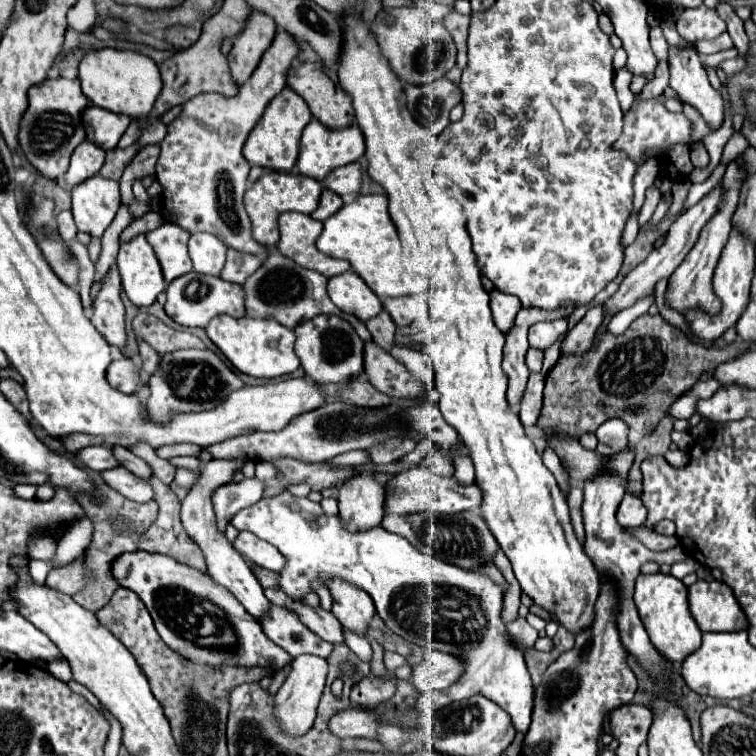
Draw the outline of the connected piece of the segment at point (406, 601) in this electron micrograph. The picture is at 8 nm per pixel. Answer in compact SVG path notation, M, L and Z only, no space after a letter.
M289 491L273 499L261 499L239 511L231 525L239 531L255 533L281 551L287 559L287 567L279 573L279 587L291 599L299 601L305 593L313 591L313 579L319 577L325 581L337 575L371 595L377 615L395 635L425 649L457 655L463 661L463 675L457 683L417 699L415 709L429 719L427 727L405 727L401 723L381 723L377 727L377 741L387 753L415 753L427 749L435 711L473 695L495 701L511 715L519 733L527 731L529 725L525 723L531 723L531 695L535 695L535 685L527 671L523 651L513 645L511 633L501 621L503 589L491 577L425 555L407 543L407 539L383 527L349 533L337 515L325 515L319 503L307 497L297 499Z

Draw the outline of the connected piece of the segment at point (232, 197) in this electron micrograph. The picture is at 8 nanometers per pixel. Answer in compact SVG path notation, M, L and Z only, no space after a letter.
M279 29L271 47L263 53L257 69L235 97L209 93L197 95L187 101L181 113L169 123L167 135L159 143L161 155L155 177L163 185L165 211L173 215L175 223L189 233L207 231L221 239L227 247L261 257L267 253L267 249L255 243L251 237L251 221L241 203L243 193L247 191L245 183L251 169L241 149L269 101L285 87L287 71L297 55L299 49L295 39Z

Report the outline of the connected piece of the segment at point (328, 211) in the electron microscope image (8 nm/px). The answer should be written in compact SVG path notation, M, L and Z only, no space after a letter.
M323 189L321 199L319 199L319 207L311 213L311 217L317 219L317 221L325 221L333 213L337 213L341 207L343 207L343 199L337 193L331 193L329 189Z

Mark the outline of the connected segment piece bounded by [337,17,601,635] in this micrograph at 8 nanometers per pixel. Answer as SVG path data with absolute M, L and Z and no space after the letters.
M359 17L343 19L343 23L347 23L347 35L337 73L341 87L353 97L357 125L365 135L365 157L369 159L369 175L387 191L389 215L399 231L405 267L411 273L417 271L417 275L422 273L423 279L429 279L429 289L423 291L423 317L426 316L423 318L423 327L429 333L423 333L421 345L423 351L433 359L435 389L441 394L439 409L445 421L459 433L459 437L471 451L477 475L475 481L483 491L481 515L493 537L509 557L521 591L529 595L535 605L549 611L561 627L577 635L579 631L589 629L595 619L595 601L599 597L601 581L591 559L585 555L579 539L575 537L565 495L561 495L553 473L543 465L531 439L525 435L517 413L509 407L505 399L507 375L501 369L505 335L495 327L491 319L489 293L481 285L481 273L475 263L471 239L465 231L463 209L435 183L433 167L437 137L431 135L427 127L419 125L407 111L403 83L389 69L387 61L379 53L379 45L373 33L361 23Z

